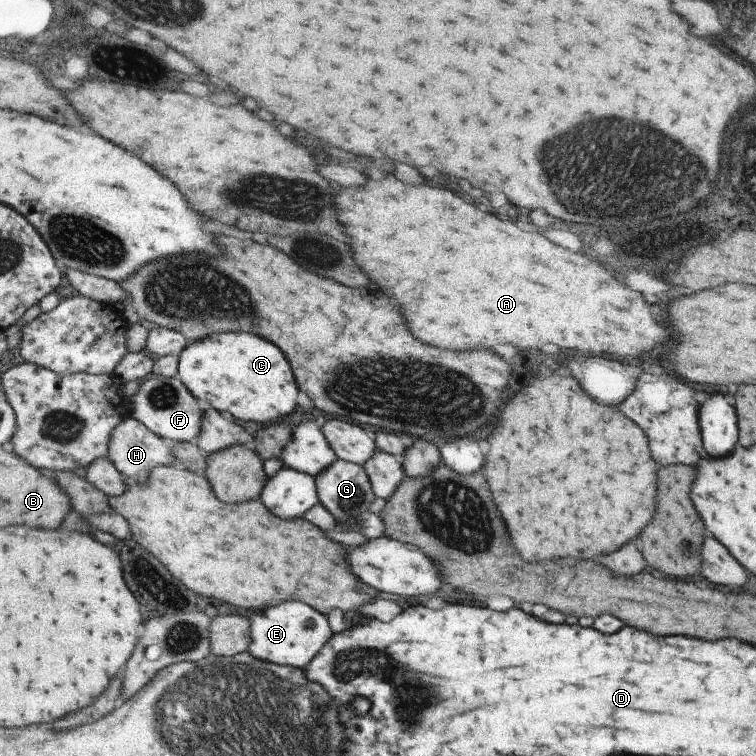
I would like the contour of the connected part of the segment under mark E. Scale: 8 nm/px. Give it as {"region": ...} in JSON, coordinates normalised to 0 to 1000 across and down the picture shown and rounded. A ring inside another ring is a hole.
{"region":[[[377,796],[351,810],[343,810],[332,820],[329,862],[347,874],[403,885],[438,847],[438,841],[440,833],[427,812],[401,796]]]}

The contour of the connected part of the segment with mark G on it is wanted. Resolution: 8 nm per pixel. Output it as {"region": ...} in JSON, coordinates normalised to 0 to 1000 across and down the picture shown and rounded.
{"region":[[[446,606],[446,611],[435,616],[418,634],[423,665],[437,677],[443,688],[451,688],[451,690],[462,690],[464,685],[472,688],[475,683],[488,677],[493,661],[500,659],[493,648],[492,634],[487,622],[483,622],[481,615],[470,611]]]}

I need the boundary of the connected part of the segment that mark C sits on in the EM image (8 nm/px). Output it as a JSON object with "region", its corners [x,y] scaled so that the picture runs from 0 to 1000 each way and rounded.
{"region":[[[292,439],[282,444],[251,451],[237,471],[237,499],[261,529],[272,538],[284,540],[290,545],[306,548],[310,553],[324,558],[343,558],[345,563],[364,561],[370,553],[385,550],[396,532],[397,511],[393,508],[388,487],[377,468],[358,455],[356,450],[329,442],[329,439]]]}

